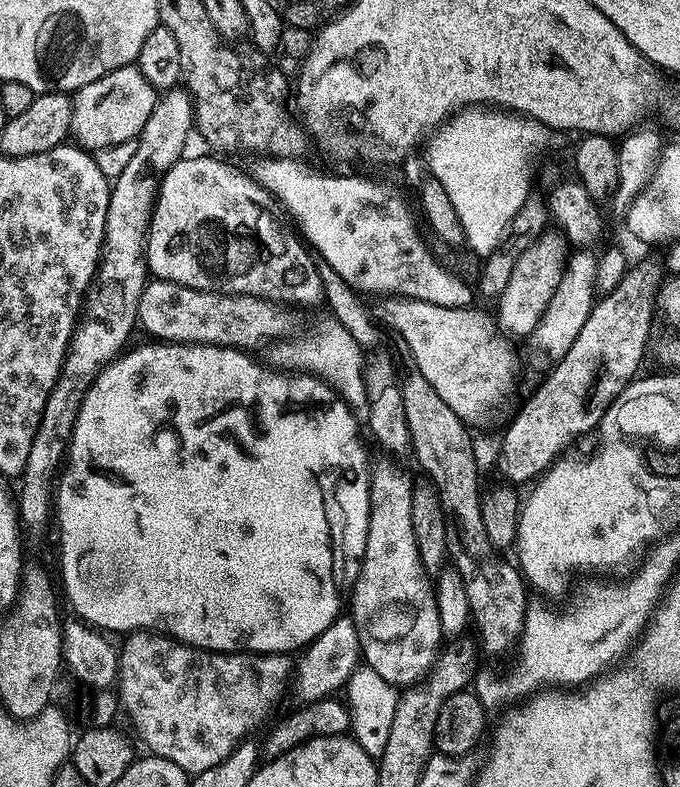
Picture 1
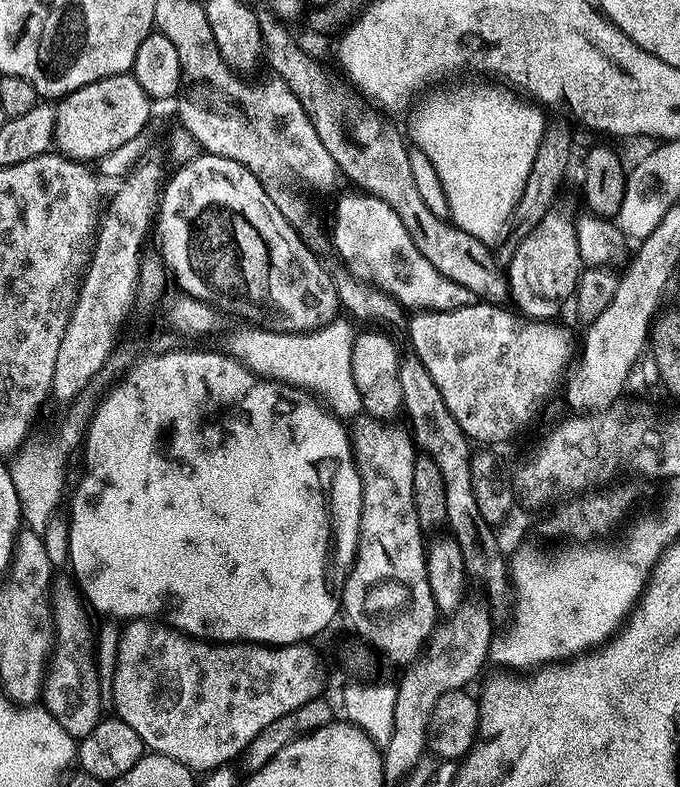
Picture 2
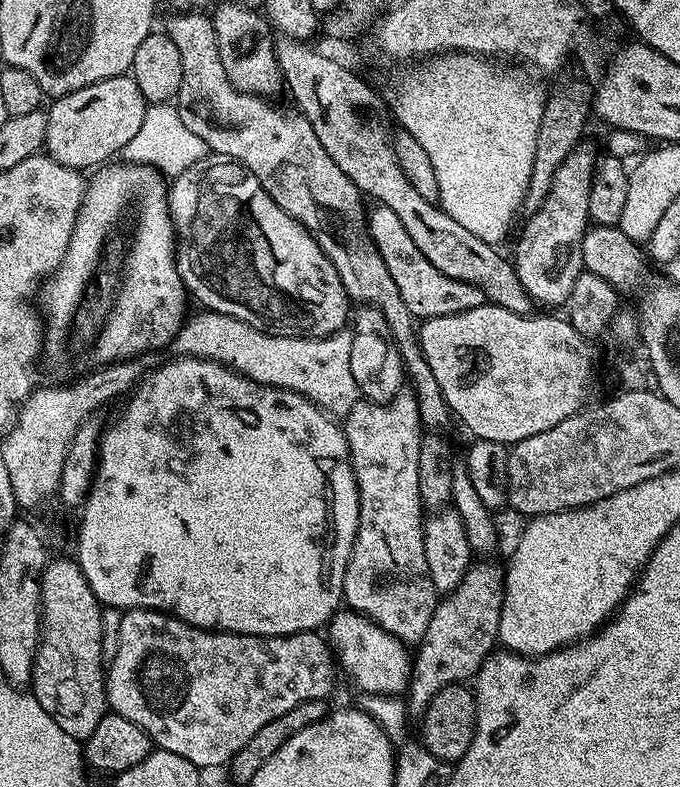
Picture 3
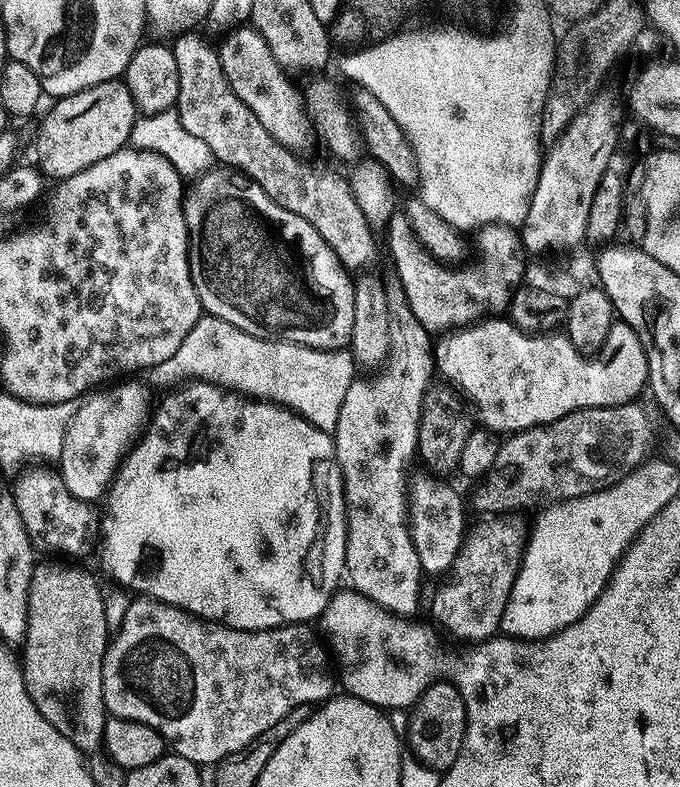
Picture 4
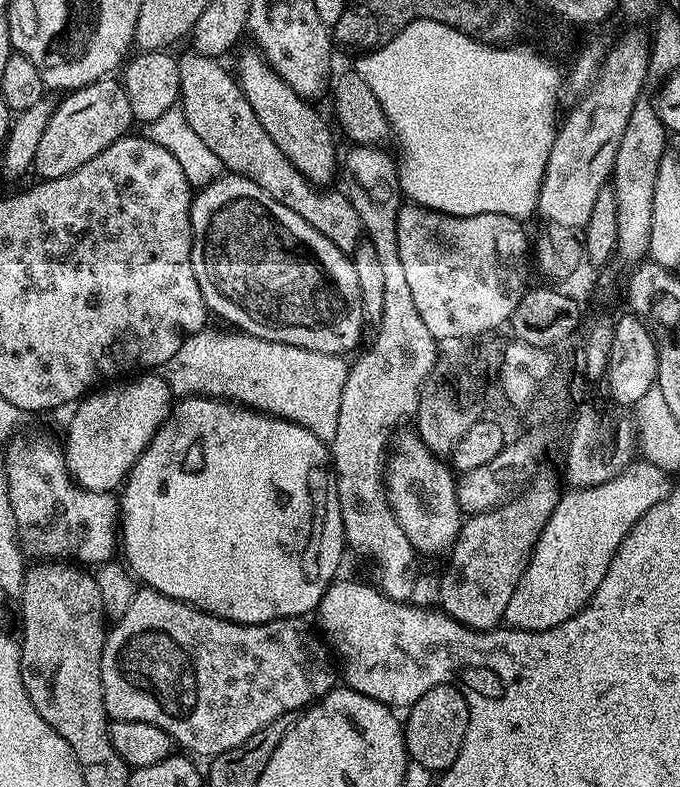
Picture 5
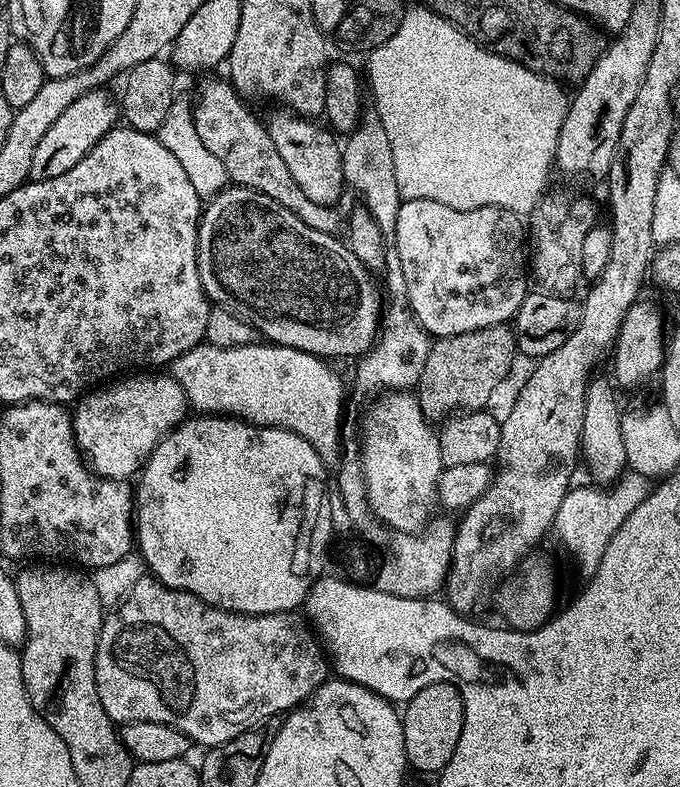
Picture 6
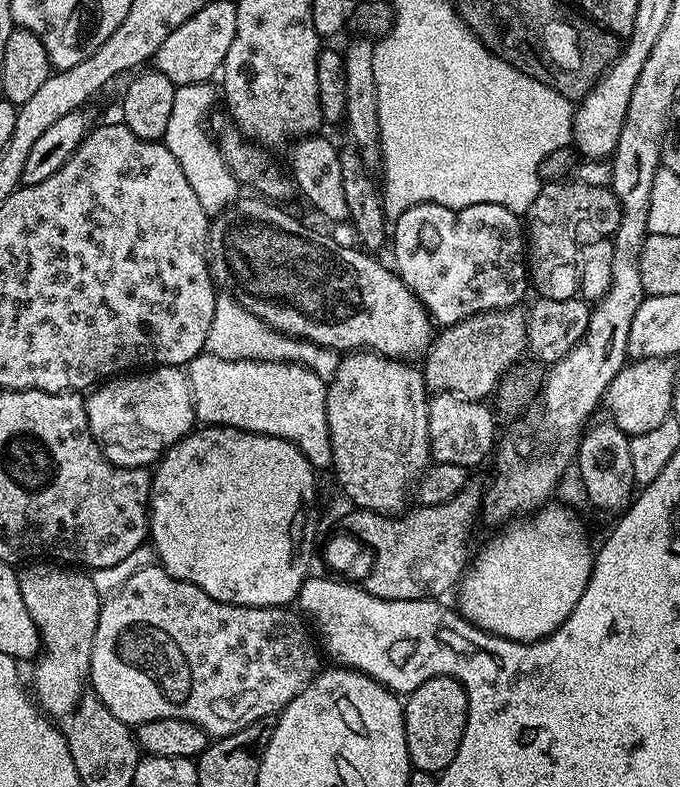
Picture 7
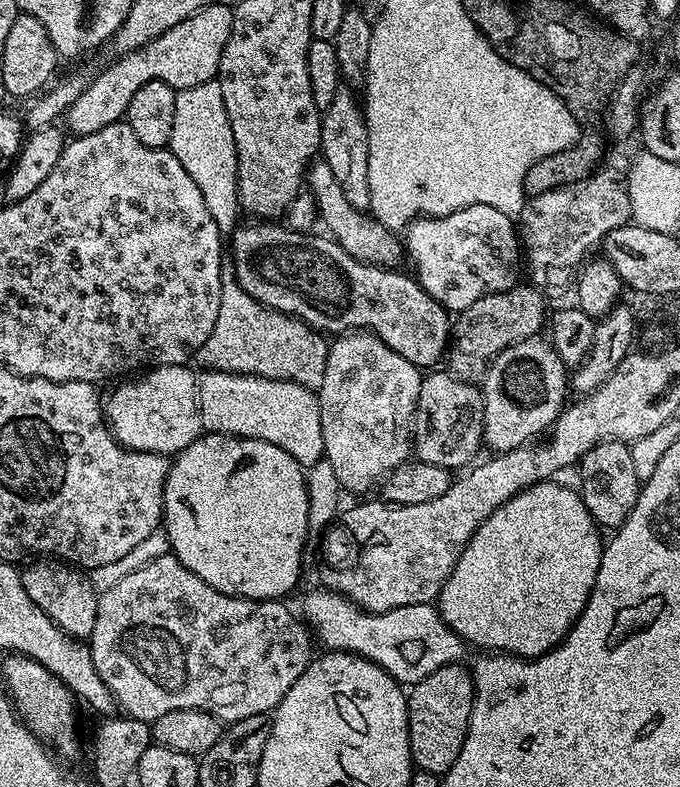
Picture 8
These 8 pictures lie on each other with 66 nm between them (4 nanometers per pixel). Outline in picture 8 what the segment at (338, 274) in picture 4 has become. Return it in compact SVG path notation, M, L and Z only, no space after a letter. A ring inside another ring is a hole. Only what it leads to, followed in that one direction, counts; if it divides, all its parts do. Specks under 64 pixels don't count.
M248 222L252 224L241 223L239 227L232 232L230 241L232 241L232 256L230 263L236 267L236 281L241 284L242 290L249 295L250 298L256 299L266 308L272 308L278 312L284 312L288 316L295 316L304 324L315 329L321 334L343 334L346 332L355 332L357 330L367 330L372 332L378 338L382 338L382 342L386 342L386 346L390 346L390 350L394 350L398 354L402 354L402 358L406 358L406 362L410 362L415 368L421 370L431 369L433 366L445 359L446 353L449 351L450 343L450 314L440 305L434 298L430 298L430 294L426 294L426 290L421 286L419 280L408 276L401 270L393 270L390 268L382 268L379 264L364 264L361 260L356 260L350 254L346 254L346 250L342 250L335 240L327 235L307 236L304 232L295 232L292 228L283 228L280 222Z

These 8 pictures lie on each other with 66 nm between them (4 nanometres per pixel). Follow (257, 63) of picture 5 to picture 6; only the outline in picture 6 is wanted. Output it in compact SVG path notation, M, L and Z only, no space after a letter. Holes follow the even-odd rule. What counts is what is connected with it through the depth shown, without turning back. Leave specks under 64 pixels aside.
M283 106L275 110L277 112L266 116L266 127L278 155L282 158L282 162L286 162L290 175L294 177L294 182L302 186L302 191L306 193L306 198L310 198L310 202L339 205L340 191L345 191L346 185L343 175L340 175L344 167L342 144L337 133L329 130L323 123L307 116L298 116Z

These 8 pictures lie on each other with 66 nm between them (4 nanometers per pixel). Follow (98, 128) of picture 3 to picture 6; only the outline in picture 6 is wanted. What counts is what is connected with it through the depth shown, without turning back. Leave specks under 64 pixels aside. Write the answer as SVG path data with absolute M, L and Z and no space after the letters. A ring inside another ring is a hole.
M97 90L82 94L66 111L46 130L42 142L34 149L34 158L30 158L30 177L33 180L45 180L46 178L58 178L58 174L66 174L70 166L78 166L82 158L91 150L99 140L111 128L118 124L118 104L115 99L107 96L107 91Z

